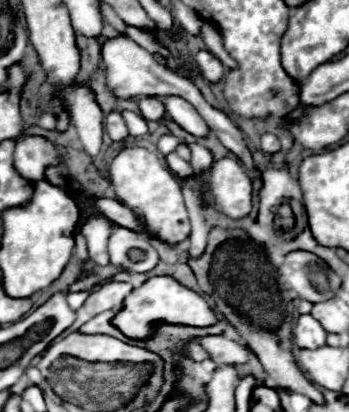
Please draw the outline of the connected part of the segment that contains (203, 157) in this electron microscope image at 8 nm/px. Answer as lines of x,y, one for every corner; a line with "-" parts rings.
190,145
190,149
192,149
192,163
200,163
200,173
206,171
208,167
212,167
212,163
214,163
212,151
208,151
206,147
200,147
200,145

